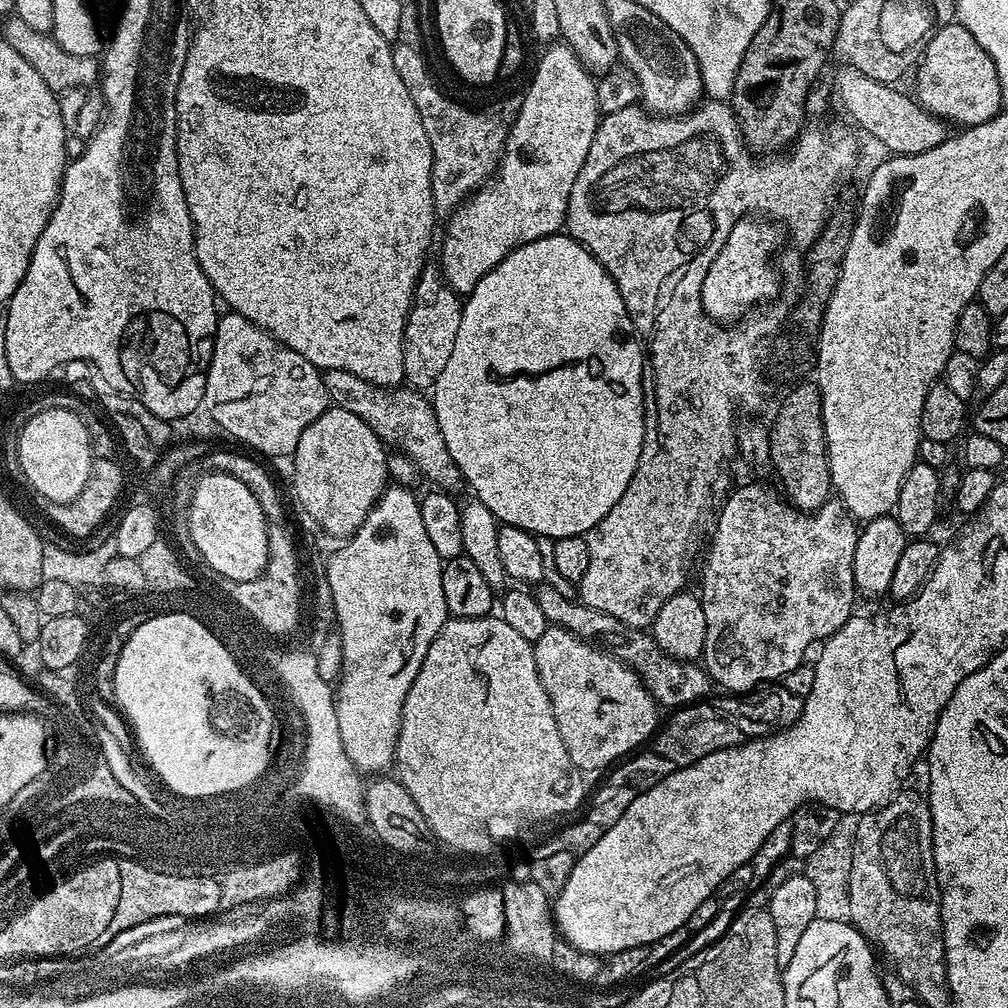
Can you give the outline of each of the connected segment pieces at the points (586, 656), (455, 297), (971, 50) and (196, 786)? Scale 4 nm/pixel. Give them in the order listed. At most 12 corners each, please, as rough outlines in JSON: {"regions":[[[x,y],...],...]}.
{"regions":[[[549,626],[533,643],[581,773],[653,739],[657,702],[615,654]],[[439,265],[416,281],[403,338],[405,383],[431,389],[463,303]],[[948,22],[928,39],[915,101],[971,126],[1001,111],[998,70]],[[184,616],[118,658],[120,712],[179,792],[264,768],[268,708]]]}

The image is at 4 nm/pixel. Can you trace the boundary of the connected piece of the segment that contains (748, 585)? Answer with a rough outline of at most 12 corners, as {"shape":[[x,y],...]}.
{"shape":[[737,487],[700,572],[702,664],[780,682],[857,611],[857,521]]}

